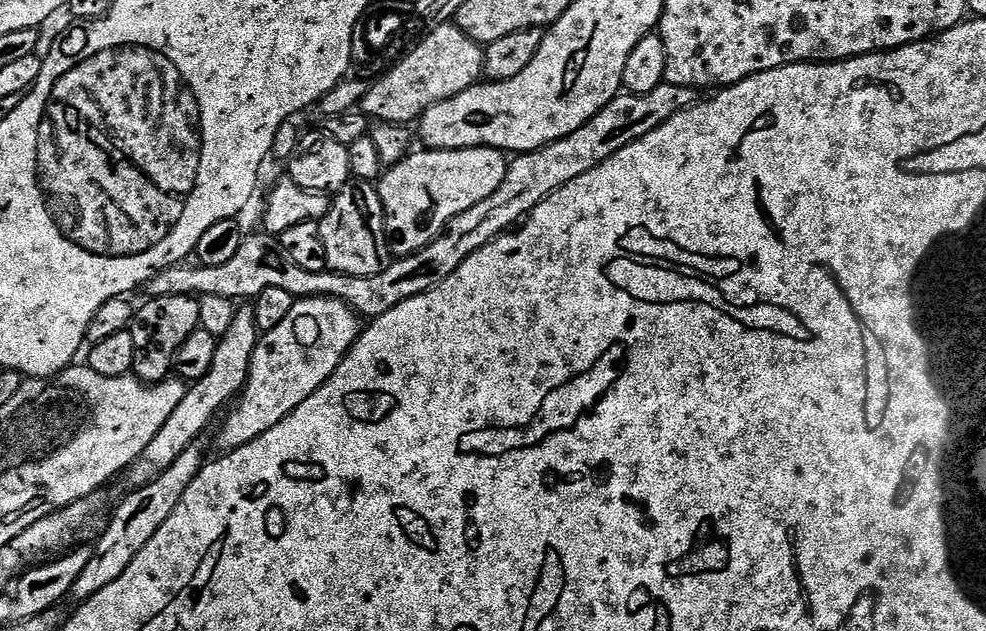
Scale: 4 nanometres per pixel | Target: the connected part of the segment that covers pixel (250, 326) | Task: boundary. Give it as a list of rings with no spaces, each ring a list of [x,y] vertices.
[[[239,307],[224,335],[216,341],[214,363],[210,365],[210,370],[206,370],[203,378],[195,381],[185,391],[182,402],[178,402],[178,406],[174,409],[174,414],[170,414],[170,418],[166,418],[166,426],[162,426],[162,430],[158,430],[158,434],[154,434],[154,442],[150,442],[150,446],[146,446],[144,455],[135,460],[131,467],[123,473],[122,481],[124,480],[125,489],[142,489],[152,480],[158,479],[190,443],[194,443],[196,439],[203,437],[208,432],[206,431],[208,423],[216,415],[219,417],[225,411],[224,404],[228,402],[230,404],[244,391],[252,355],[260,338],[261,333],[256,325],[252,307]]]

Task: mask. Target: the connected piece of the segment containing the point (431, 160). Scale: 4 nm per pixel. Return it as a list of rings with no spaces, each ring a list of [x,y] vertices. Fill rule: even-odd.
[[[499,148],[419,150],[391,165],[378,180],[384,226],[391,243],[404,250],[425,248],[458,214],[485,200],[502,186],[509,161]]]

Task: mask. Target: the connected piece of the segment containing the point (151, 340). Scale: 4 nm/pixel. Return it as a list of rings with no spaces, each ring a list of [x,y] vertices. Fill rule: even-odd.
[[[154,296],[145,299],[145,304],[135,309],[130,331],[134,338],[134,360],[132,362],[132,372],[136,379],[145,382],[159,382],[169,379],[172,372],[174,354],[178,354],[178,346],[194,334],[194,330],[201,327],[200,323],[200,300],[196,296]]]

